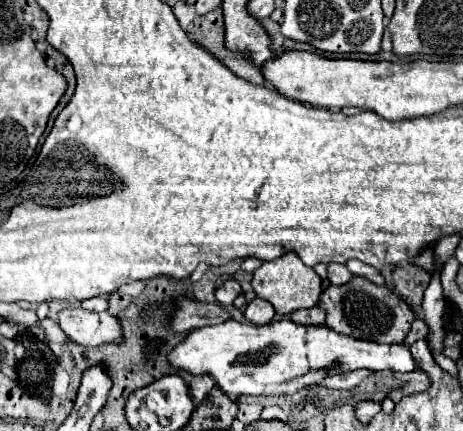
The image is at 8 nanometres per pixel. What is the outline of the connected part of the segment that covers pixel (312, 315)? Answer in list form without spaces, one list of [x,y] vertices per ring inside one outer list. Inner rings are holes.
[[[314,305],[310,309],[298,309],[290,315],[292,321],[302,323],[302,325],[322,325],[326,319],[326,311],[320,305]]]

